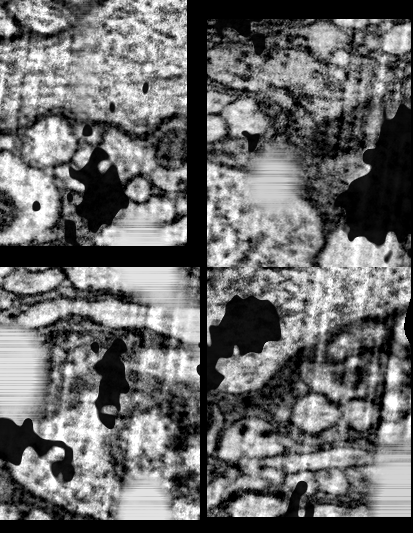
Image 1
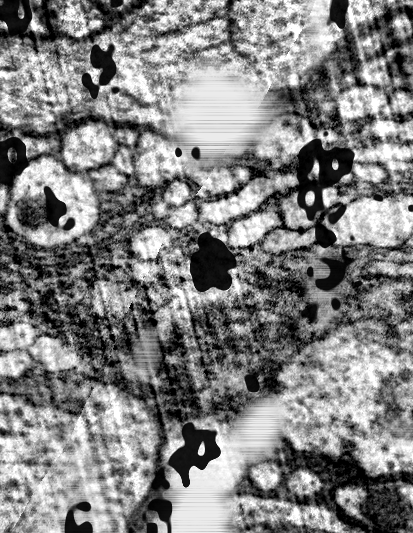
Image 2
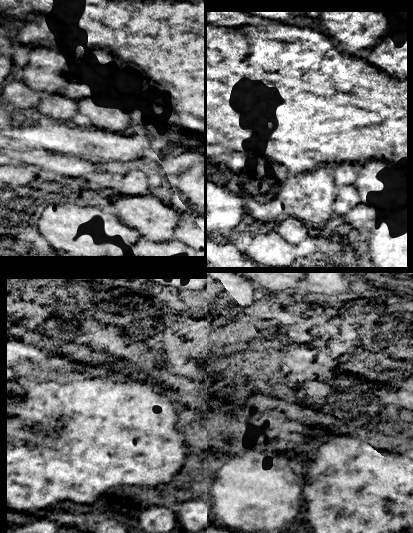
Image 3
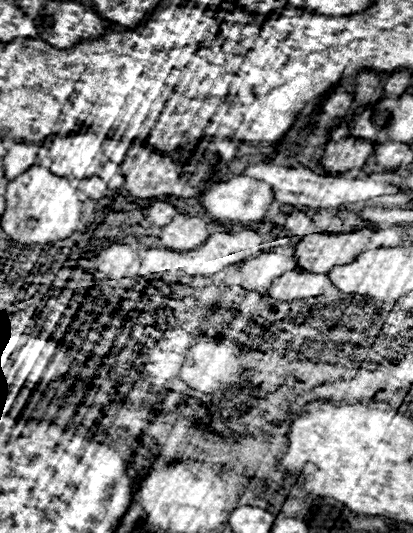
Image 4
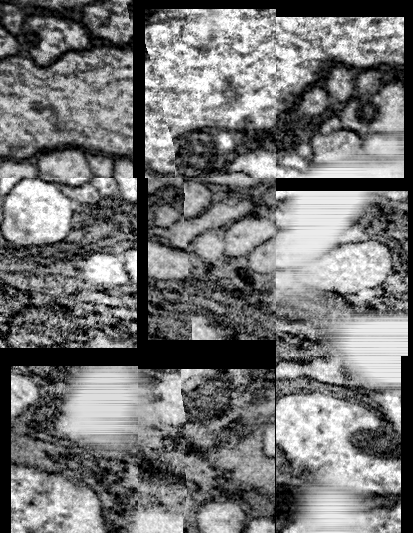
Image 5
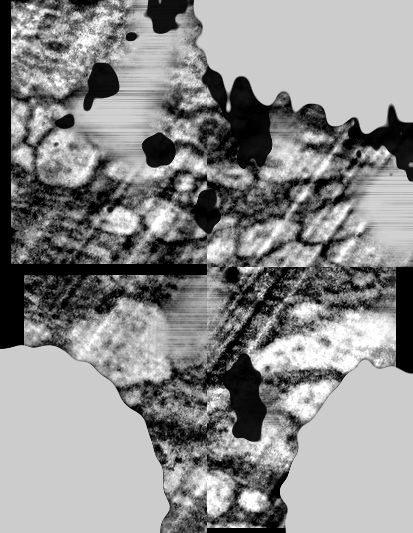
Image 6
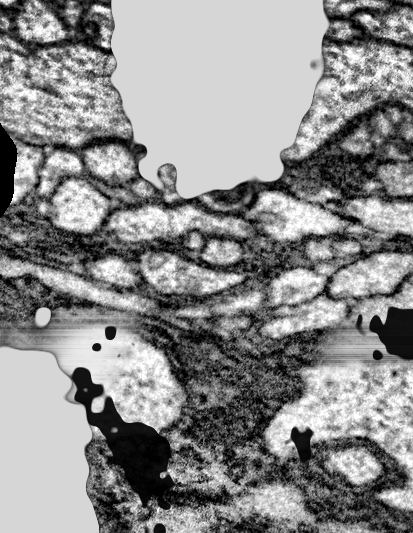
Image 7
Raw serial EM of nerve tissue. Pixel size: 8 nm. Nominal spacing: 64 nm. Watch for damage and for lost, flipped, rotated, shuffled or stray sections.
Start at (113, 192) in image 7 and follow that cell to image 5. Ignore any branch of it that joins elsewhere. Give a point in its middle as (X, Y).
(86, 195)

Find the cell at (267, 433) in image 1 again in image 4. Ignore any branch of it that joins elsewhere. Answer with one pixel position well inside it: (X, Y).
(244, 199)

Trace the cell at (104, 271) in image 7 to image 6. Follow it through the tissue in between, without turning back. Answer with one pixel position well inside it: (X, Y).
(114, 218)

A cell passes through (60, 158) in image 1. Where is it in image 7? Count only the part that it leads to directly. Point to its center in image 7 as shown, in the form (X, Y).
(113, 163)

